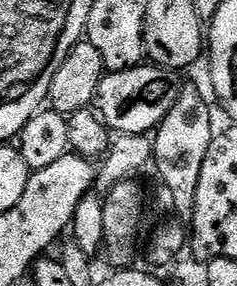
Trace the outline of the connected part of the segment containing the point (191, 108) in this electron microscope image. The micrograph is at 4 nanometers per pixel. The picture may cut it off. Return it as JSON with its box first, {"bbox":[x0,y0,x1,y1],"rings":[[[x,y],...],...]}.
{"bbox":[152,88,214,219],"rings":[[[181,88],[170,115],[154,131],[152,151],[154,166],[166,192],[172,196],[172,205],[180,219],[191,218],[194,211],[194,199],[198,195],[198,175],[202,175],[202,163],[206,163],[206,151],[214,136],[212,113],[204,102],[204,97],[196,89]]]}

